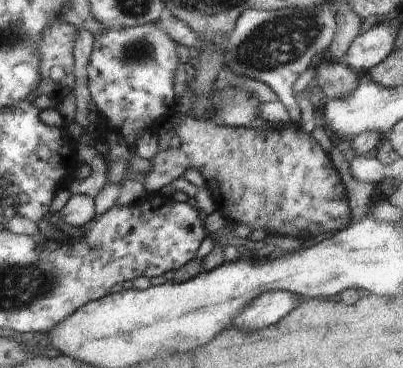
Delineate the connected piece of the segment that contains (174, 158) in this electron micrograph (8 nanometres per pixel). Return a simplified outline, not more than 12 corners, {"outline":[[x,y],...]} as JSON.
{"outline":[[183,112],[147,193],[194,169],[216,211],[267,235],[337,233],[340,173],[298,122]]}

